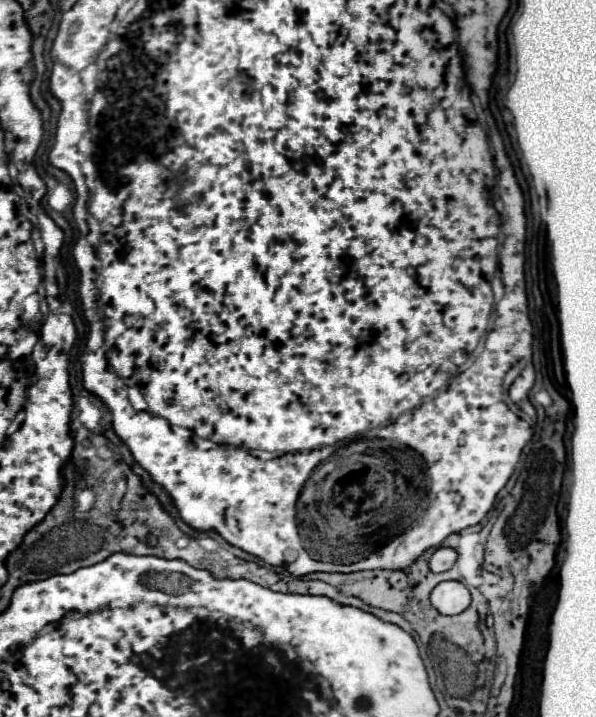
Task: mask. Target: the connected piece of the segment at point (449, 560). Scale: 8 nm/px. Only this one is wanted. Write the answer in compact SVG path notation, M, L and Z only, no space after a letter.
M437 548L429 560L433 572L447 572L457 562L457 552L453 548Z

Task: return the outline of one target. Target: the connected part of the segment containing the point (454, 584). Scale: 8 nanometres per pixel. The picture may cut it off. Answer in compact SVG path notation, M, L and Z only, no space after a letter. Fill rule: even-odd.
M449 580L449 582L441 582L433 588L431 604L441 614L453 616L453 614L461 614L463 610L467 610L467 606L471 604L471 594L461 582Z

